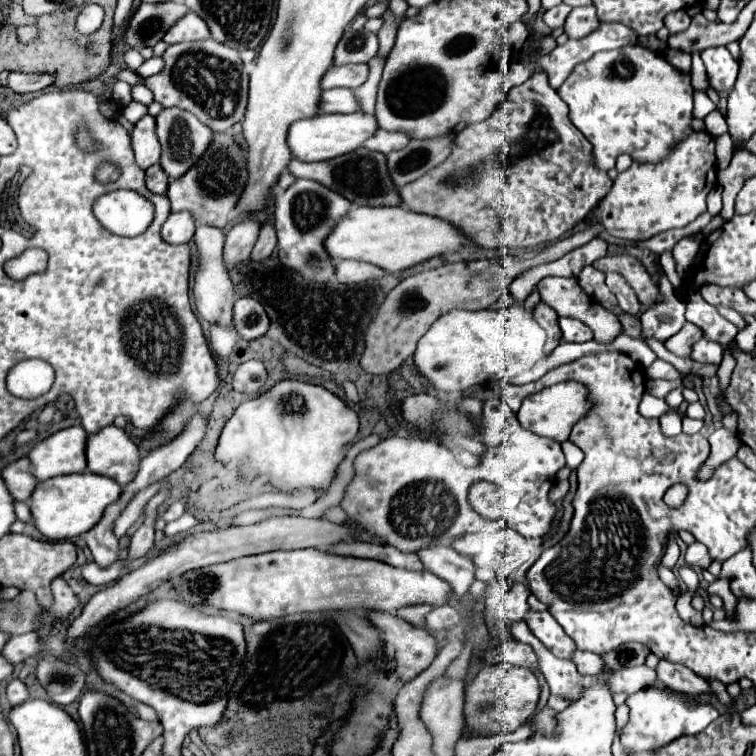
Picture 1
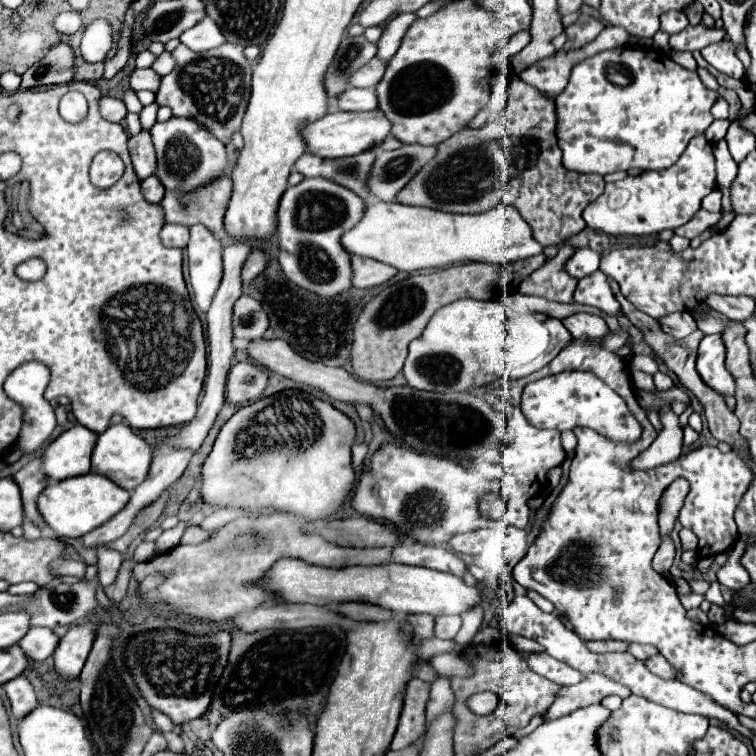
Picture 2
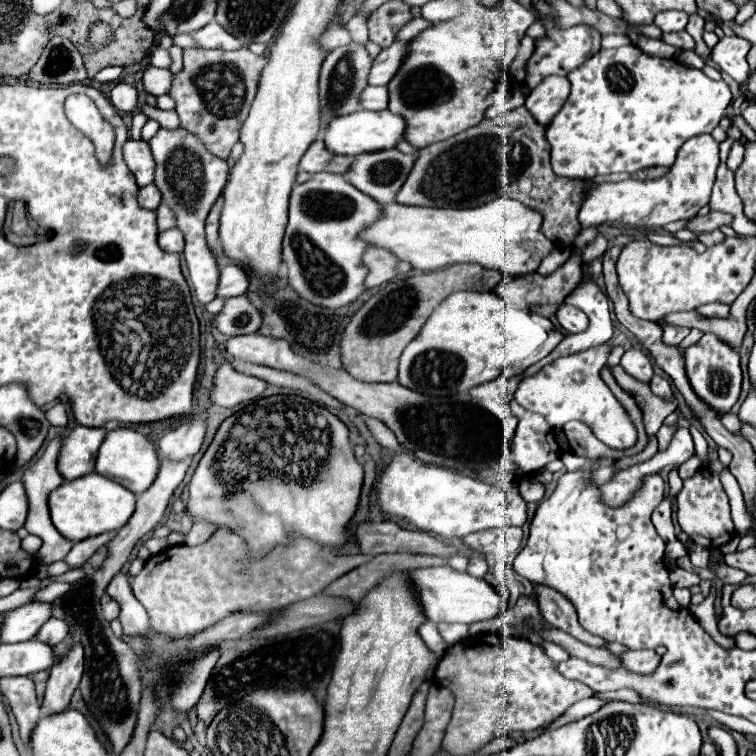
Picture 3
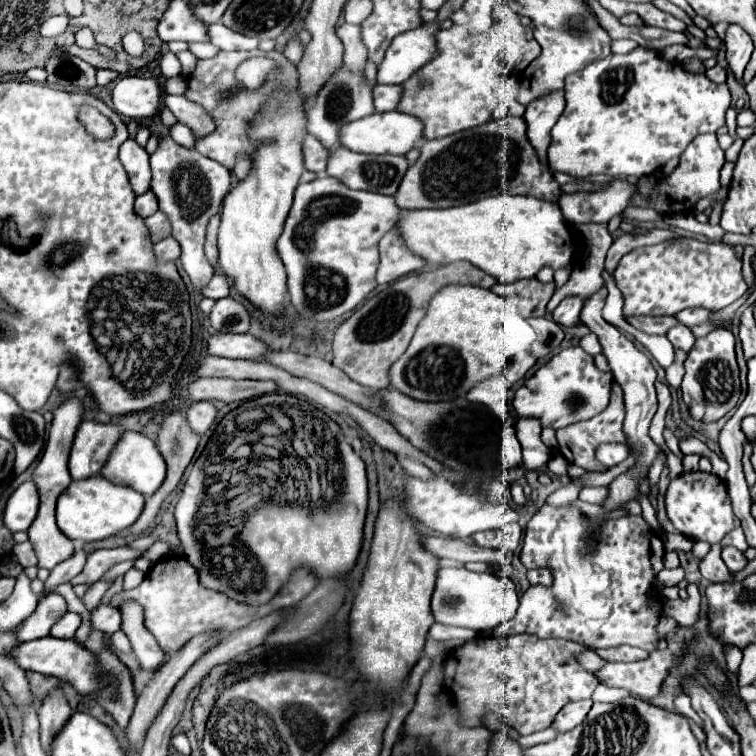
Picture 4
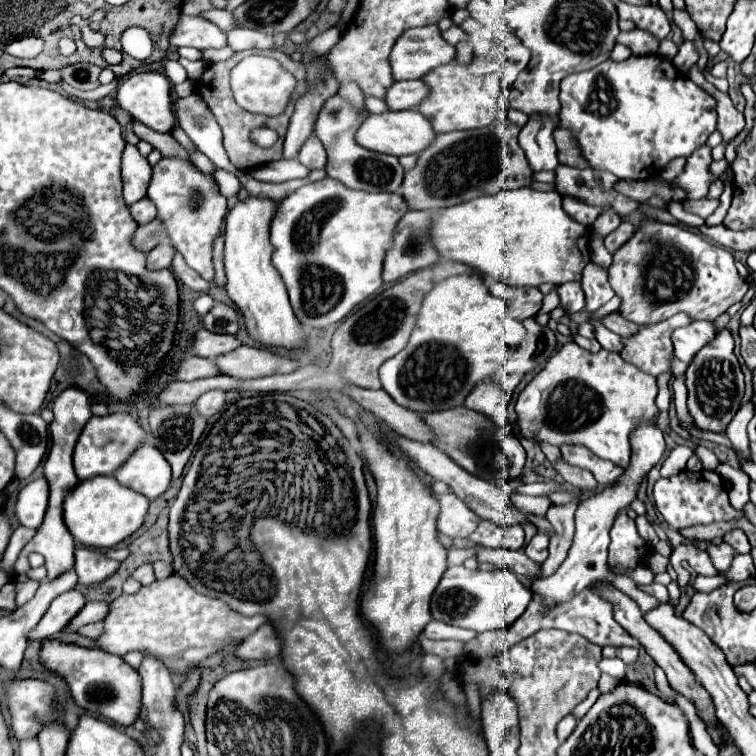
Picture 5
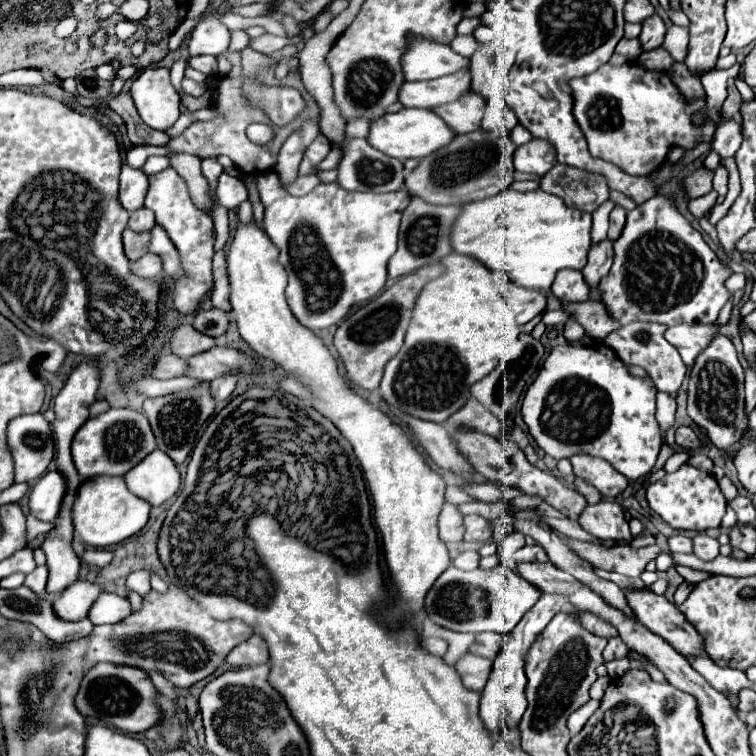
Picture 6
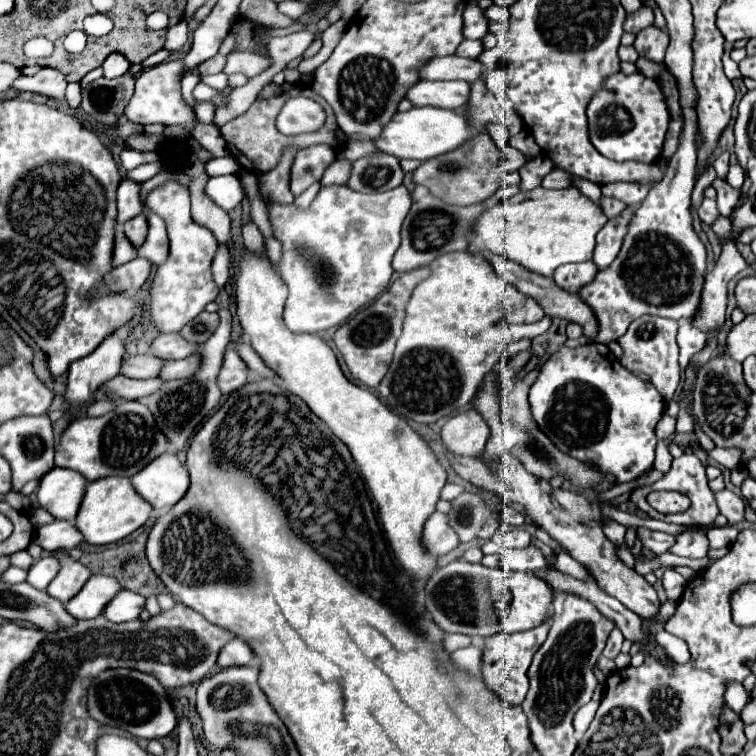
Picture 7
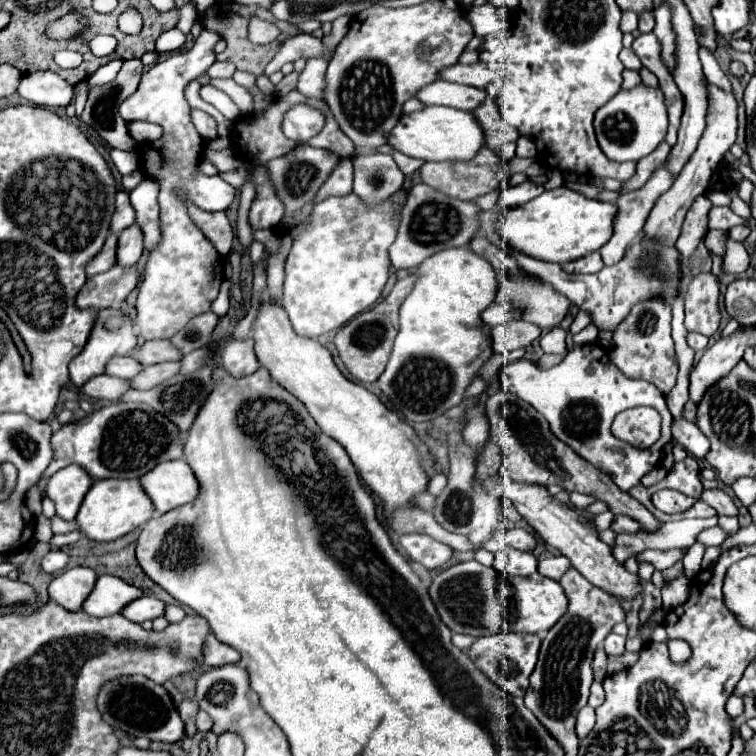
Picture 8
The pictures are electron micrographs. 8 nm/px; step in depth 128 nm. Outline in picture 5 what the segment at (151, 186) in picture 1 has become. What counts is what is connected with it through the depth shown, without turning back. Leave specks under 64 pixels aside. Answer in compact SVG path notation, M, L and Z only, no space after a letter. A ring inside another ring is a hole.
M142 198L140 202L132 204L130 212L132 212L132 218L138 224L148 224L148 222L152 222L156 218L156 208L154 208L154 204L150 204L148 198Z

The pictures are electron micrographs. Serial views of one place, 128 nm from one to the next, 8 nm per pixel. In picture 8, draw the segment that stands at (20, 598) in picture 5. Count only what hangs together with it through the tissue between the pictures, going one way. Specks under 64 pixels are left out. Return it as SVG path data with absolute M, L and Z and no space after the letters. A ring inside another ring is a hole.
M50 550L42 560L42 570L48 574L58 572L68 564L68 560L70 560L70 556L64 550Z

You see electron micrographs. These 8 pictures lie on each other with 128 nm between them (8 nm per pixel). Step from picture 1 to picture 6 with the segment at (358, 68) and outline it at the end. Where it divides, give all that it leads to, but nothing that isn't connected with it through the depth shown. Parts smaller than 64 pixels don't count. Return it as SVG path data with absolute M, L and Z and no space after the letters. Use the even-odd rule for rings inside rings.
M422 40L410 44L406 56L402 56L402 68L406 80L434 80L470 66L470 60L458 56L450 46Z

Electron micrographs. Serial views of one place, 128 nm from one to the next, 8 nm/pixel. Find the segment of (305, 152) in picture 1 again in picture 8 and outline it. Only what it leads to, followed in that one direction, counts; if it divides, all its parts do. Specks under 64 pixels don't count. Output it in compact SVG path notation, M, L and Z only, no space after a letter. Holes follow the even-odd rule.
M426 106L420 112L404 114L394 126L388 144L394 150L424 162L467 161L484 146L484 130L472 112L446 106Z

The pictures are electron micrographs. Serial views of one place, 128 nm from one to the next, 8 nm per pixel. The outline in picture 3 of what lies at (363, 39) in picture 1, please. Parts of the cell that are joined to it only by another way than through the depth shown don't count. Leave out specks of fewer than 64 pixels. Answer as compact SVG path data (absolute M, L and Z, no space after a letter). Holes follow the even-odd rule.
M346 44L340 48L334 48L322 62L322 72L320 72L320 116L322 116L322 126L336 118L336 116L346 116L356 110L360 110L360 92L368 86L368 72L372 68L372 58L368 56L366 48L360 44Z

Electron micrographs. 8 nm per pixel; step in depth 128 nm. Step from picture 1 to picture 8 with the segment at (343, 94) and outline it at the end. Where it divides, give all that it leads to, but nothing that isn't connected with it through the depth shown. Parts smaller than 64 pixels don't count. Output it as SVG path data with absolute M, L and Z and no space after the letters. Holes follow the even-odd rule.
M436 80L434 84L422 88L422 92L418 92L418 100L424 102L426 106L452 106L458 110L476 110L484 100L486 100L486 92L478 90L474 86L466 86L466 84L454 84L454 82L446 82L446 80Z

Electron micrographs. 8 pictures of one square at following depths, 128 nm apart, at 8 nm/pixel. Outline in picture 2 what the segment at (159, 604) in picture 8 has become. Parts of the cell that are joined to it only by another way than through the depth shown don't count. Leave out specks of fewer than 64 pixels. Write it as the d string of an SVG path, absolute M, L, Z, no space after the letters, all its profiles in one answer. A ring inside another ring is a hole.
M36 626L30 628L28 634L18 642L18 646L34 660L34 662L42 662L48 656L52 656L54 648L58 646L58 636L54 634L52 628L44 628L44 626Z

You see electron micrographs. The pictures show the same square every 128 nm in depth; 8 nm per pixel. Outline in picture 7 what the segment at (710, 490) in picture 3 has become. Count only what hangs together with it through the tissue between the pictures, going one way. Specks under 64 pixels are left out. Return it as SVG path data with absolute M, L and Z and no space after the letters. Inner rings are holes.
M682 454L680 458L674 458L672 462L672 468L668 474L664 474L656 484L652 486L646 486L646 488L636 488L632 494L630 494L630 500L640 508L644 510L648 516L652 518L658 518L658 520L664 520L664 522L674 522L674 524L710 524L720 512L718 512L718 506L716 506L716 500L714 500L714 492L708 488L708 478L706 478L706 470L704 470L704 464L694 456L694 454ZM652 490L678 490L682 494L686 494L692 504L686 512L682 514L660 514L656 512L648 502L646 502L646 496L652 492Z

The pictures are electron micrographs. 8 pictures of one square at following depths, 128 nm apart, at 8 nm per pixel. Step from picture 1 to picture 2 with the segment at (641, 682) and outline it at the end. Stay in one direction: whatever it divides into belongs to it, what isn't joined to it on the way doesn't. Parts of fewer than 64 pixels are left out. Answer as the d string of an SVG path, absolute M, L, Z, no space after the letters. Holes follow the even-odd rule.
M586 674L586 680L582 684L562 688L562 692L558 694L558 700L554 700L554 704L548 708L544 722L552 722L564 714L574 712L576 708L596 704L610 694L618 694L620 698L626 698L630 690L618 682L612 682L602 674Z

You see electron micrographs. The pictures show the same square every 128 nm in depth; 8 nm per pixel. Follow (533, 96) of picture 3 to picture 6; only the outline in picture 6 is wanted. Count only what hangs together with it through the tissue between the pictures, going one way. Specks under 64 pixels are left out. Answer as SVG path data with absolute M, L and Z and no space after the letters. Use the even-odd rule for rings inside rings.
M532 140L520 146L514 154L514 166L518 172L544 176L556 164L556 152L544 140Z

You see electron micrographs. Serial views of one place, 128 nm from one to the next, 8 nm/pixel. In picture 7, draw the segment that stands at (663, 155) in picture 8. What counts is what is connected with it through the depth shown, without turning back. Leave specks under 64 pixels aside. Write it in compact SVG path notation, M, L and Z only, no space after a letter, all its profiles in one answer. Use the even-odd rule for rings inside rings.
M610 182L608 186L602 186L602 194L624 200L626 204L640 204L650 192L650 188L650 184L644 186L640 182Z

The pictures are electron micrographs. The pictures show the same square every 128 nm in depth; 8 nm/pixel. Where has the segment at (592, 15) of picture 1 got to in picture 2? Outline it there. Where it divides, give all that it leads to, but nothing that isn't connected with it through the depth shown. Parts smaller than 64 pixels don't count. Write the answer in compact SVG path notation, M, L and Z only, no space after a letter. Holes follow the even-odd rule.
M582 14L572 26L568 26L568 32L566 32L568 40L566 40L562 50L578 50L578 48L586 46L588 42L592 42L602 32L602 28L604 26L596 18Z

